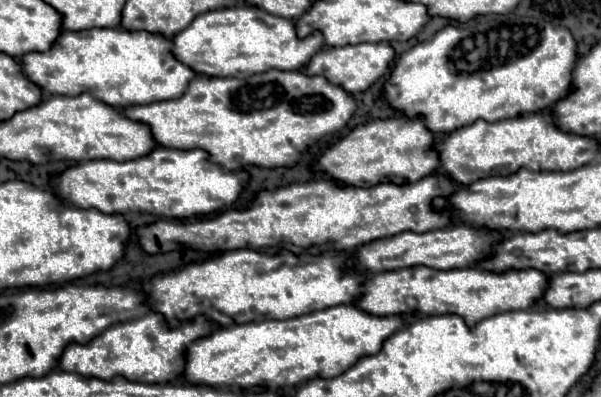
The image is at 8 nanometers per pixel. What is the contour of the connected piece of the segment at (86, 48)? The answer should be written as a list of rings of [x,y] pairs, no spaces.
[[[120,27],[114,29],[84,29],[84,31],[62,31],[54,45],[44,53],[28,53],[20,57],[20,65],[24,75],[36,83],[46,95],[78,95],[90,93],[98,97],[98,101],[110,107],[130,107],[130,105],[144,105],[164,99],[174,99],[184,93],[188,81],[196,77],[192,69],[182,65],[170,53],[170,39],[160,35],[152,35],[146,31],[124,31]]]

